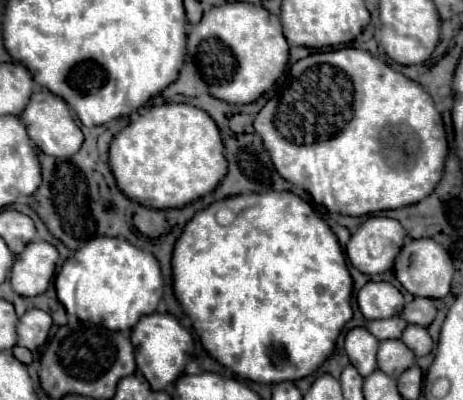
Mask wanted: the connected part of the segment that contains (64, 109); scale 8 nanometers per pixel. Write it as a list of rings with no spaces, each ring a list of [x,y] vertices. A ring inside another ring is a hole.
[[[41,89],[37,93],[31,95],[29,105],[25,107],[25,111],[21,113],[21,121],[27,127],[27,133],[31,137],[31,141],[47,155],[53,155],[57,159],[65,159],[71,157],[73,153],[79,151],[81,143],[83,143],[83,133],[81,129],[73,123],[71,115],[69,115],[69,107],[65,105],[63,99],[55,97],[51,91]]]

